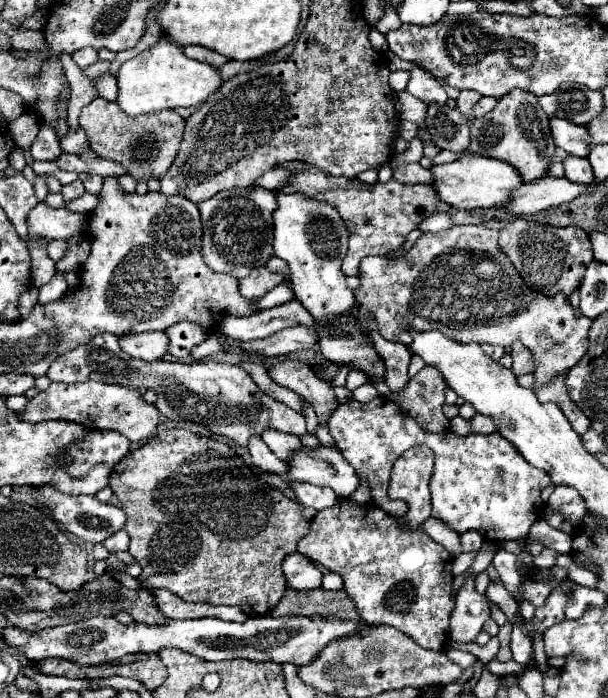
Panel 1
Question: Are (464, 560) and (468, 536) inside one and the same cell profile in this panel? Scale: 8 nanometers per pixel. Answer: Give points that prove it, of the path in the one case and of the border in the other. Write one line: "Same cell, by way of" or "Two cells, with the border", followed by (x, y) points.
Two cells, with the border (462, 552), (470, 553), (479, 550)

